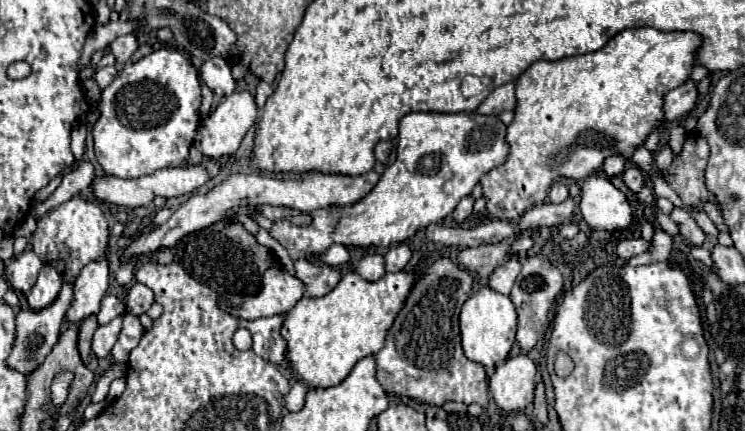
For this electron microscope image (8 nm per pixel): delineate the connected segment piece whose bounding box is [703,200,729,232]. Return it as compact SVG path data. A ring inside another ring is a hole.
M705 200L703 202L703 212L713 220L713 224L721 230L721 232L729 232L729 228L723 224L723 218L721 218L721 212L715 204L711 204L711 200Z

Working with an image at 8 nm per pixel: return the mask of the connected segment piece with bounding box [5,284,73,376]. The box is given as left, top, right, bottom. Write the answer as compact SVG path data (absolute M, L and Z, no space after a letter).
M63 284L57 300L39 312L33 310L21 310L17 314L17 328L15 328L15 346L11 348L9 358L5 360L5 364L9 364L9 368L21 372L23 376L29 376L29 372L33 372L33 368L37 368L37 364L41 364L41 360L53 350L53 344L57 344L57 336L61 334L61 324L67 312L67 306L73 300L73 286L71 284Z

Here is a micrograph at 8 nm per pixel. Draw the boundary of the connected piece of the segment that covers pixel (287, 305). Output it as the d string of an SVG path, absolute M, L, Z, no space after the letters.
M271 266L263 276L263 288L255 296L221 296L221 308L235 318L263 318L289 312L303 298L305 284L283 266Z

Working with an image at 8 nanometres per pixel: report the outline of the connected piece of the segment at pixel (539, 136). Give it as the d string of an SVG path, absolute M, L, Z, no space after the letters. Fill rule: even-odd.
M629 28L629 30L623 30L619 32L617 36L613 36L601 50L597 52L589 52L589 54L579 54L579 56L571 56L571 58L561 58L561 60L555 60L555 62L535 62L533 66L529 66L515 82L517 86L517 108L515 108L515 118L513 122L509 124L507 128L507 142L511 146L511 152L509 152L509 158L505 164L493 168L489 174L485 174L481 178L481 184L483 184L483 196L489 200L487 202L487 212L491 218L499 218L499 220L507 220L507 222L513 222L513 220L519 220L529 208L533 206L539 206L547 192L549 192L549 186L559 180L559 178L571 178L571 180L583 180L585 176L591 176L593 172L597 172L601 166L603 166L603 160L609 158L609 156L623 156L625 160L631 160L633 156L633 150L643 146L647 136L651 134L651 130L655 128L661 128L663 122L665 122L665 114L663 114L663 98L667 92L671 92L673 88L681 86L685 80L689 80L689 74L695 66L695 56L697 56L697 50L701 48L701 36L695 34L695 32L657 32L655 28Z

